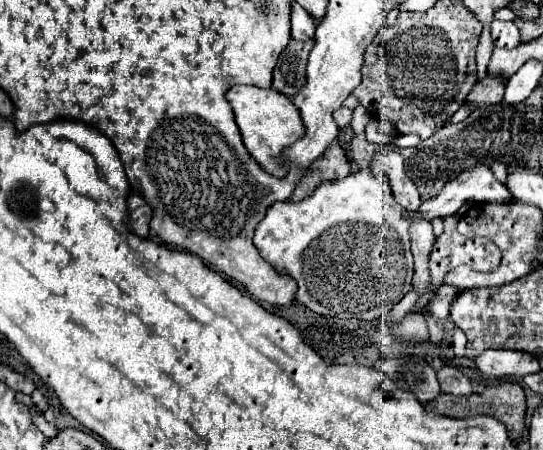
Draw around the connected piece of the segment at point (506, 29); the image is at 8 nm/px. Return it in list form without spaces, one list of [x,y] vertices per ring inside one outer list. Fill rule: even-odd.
[[[493,20],[491,22],[491,36],[493,36],[493,42],[497,48],[517,48],[521,44],[519,30],[513,22]]]

